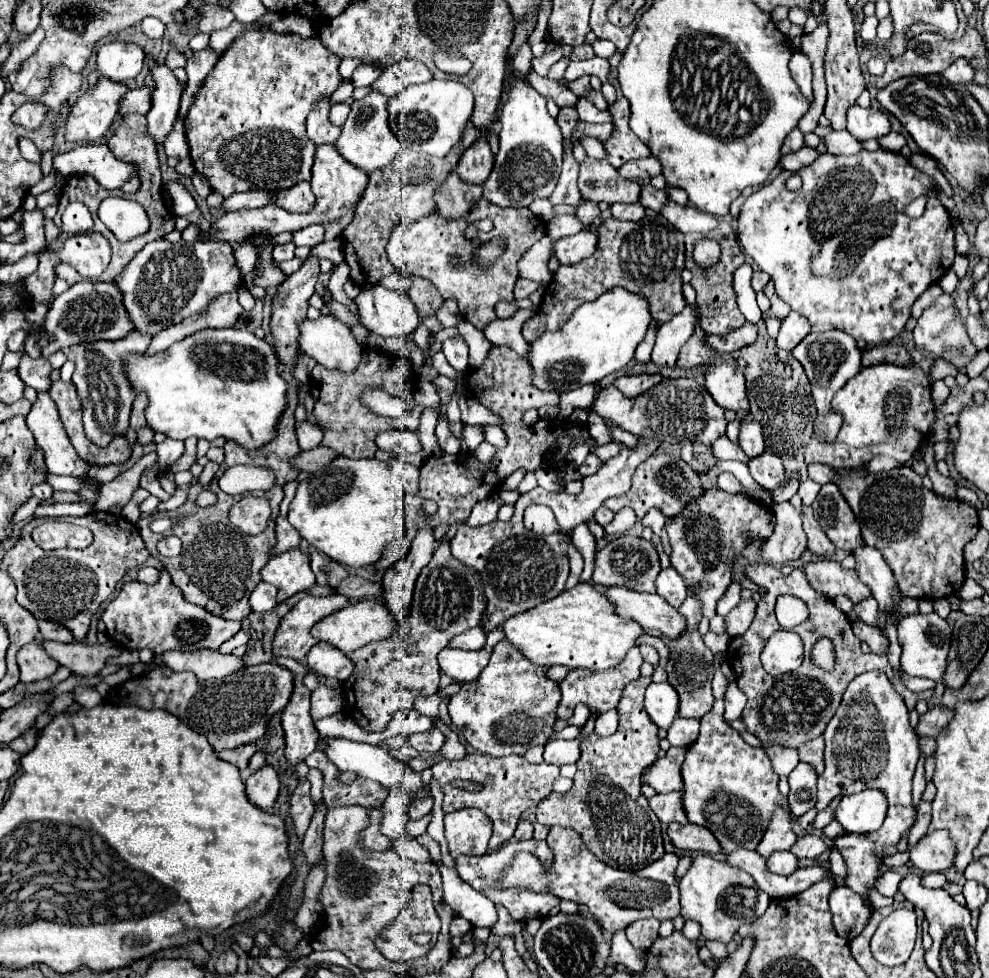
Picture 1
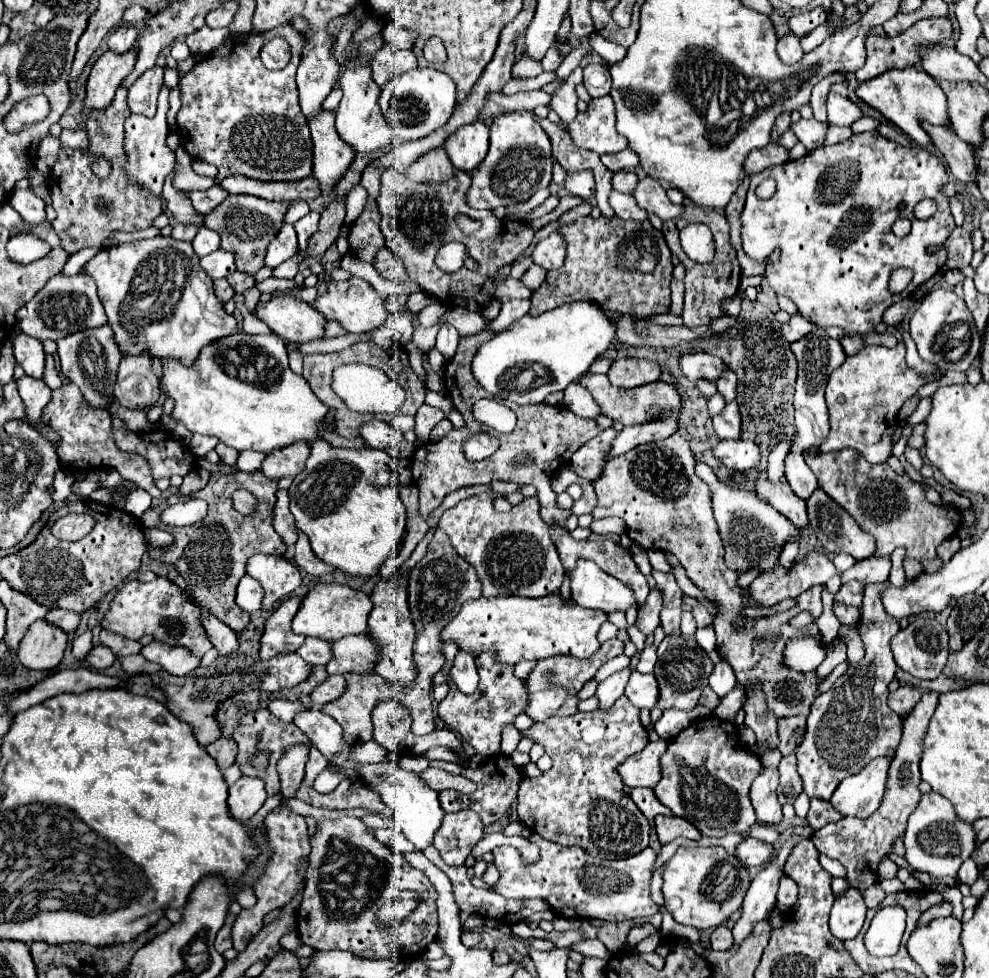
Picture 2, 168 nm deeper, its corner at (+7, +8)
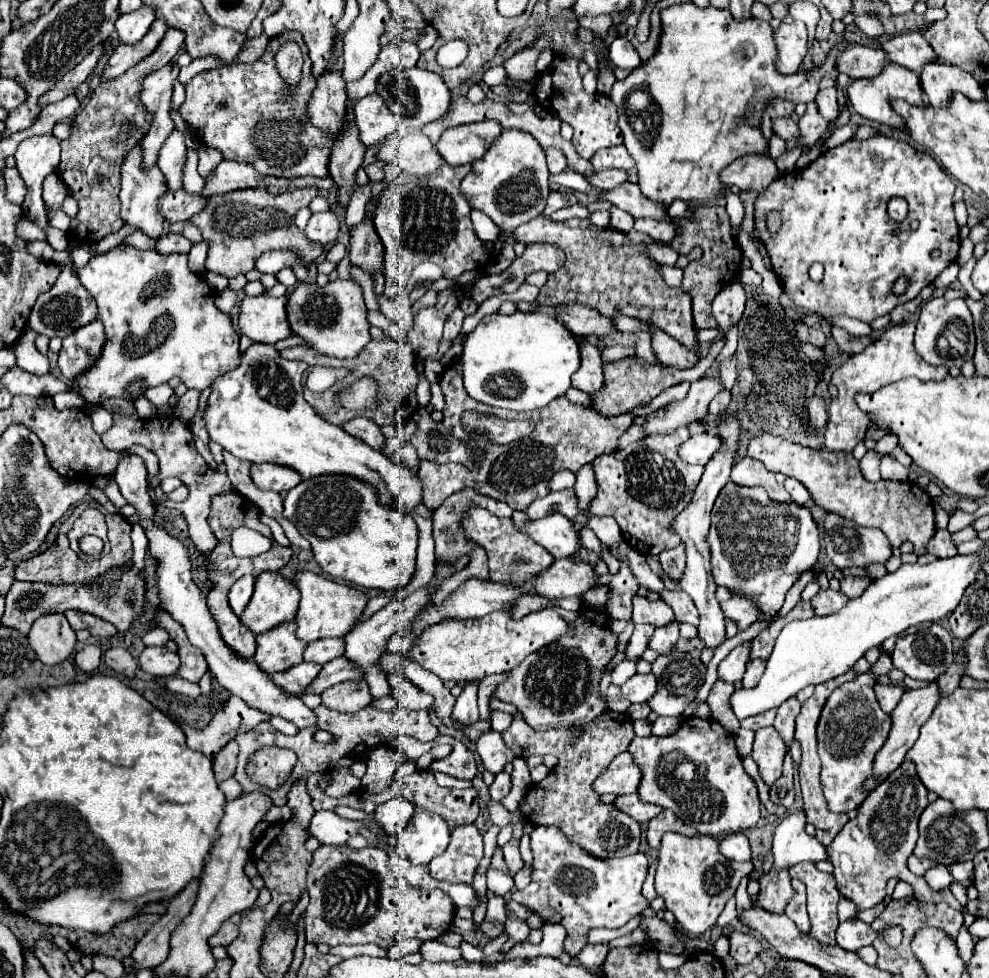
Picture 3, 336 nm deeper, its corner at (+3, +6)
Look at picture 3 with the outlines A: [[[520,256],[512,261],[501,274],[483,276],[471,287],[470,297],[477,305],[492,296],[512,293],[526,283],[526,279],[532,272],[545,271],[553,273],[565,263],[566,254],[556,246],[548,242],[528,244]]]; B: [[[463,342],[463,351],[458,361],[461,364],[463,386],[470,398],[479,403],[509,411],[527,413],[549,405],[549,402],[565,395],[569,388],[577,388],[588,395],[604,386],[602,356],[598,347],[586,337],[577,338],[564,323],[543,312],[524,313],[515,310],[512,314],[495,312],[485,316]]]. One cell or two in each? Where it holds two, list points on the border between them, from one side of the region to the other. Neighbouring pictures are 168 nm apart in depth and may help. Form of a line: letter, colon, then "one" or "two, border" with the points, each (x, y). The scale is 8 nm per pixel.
A: one
B: two, border (579, 338), (580, 364), (571, 375), (571, 386)

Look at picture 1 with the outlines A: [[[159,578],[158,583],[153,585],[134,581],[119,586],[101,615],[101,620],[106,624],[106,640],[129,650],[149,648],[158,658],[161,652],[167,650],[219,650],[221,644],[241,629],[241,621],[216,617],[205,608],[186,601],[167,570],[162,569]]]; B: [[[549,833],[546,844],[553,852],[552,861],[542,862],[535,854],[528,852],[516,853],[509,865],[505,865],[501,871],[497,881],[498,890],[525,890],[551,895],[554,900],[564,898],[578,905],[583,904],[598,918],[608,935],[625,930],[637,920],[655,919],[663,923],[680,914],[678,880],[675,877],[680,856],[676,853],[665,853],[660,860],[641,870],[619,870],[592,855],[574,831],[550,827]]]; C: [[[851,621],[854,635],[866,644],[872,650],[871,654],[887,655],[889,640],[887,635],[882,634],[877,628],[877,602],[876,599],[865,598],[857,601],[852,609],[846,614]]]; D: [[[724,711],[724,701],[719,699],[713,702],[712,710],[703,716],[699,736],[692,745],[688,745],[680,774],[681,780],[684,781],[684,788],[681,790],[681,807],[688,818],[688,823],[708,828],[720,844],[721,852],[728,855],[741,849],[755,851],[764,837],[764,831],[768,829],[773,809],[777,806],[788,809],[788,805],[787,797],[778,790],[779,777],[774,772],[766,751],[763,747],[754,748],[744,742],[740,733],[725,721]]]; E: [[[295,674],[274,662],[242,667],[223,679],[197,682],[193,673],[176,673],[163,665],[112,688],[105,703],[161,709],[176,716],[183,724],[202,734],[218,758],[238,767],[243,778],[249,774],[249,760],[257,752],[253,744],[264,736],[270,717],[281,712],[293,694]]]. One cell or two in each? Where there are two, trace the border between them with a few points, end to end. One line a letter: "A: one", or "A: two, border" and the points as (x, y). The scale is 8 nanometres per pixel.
A: one
B: one
C: two, border (851, 623), (856, 619), (860, 619), (876, 626)
D: one
E: two, border (252, 743), (244, 743), (237, 747), (220, 750), (217, 753)

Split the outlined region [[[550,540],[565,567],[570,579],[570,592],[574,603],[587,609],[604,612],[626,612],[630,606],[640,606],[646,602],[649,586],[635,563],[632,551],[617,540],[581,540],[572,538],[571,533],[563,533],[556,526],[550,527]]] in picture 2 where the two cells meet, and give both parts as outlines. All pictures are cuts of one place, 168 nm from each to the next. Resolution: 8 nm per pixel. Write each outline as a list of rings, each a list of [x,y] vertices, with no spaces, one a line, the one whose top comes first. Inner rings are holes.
[[[556,526],[550,527],[550,540],[554,547],[557,548],[557,553],[561,560],[561,564],[565,567],[566,572],[573,571],[577,568],[578,560],[591,560],[595,562],[603,572],[623,581],[626,586],[630,586],[634,597],[636,597],[638,605],[646,602],[649,594],[649,586],[646,575],[644,575],[635,563],[632,551],[622,546],[617,540],[607,538],[607,540],[581,540],[577,541],[572,538],[571,533],[563,533]]]
[[[578,560],[577,568],[566,572],[570,579],[570,592],[574,603],[587,609],[599,609],[604,612],[626,612],[630,606],[639,606],[630,586],[603,572],[591,560]]]

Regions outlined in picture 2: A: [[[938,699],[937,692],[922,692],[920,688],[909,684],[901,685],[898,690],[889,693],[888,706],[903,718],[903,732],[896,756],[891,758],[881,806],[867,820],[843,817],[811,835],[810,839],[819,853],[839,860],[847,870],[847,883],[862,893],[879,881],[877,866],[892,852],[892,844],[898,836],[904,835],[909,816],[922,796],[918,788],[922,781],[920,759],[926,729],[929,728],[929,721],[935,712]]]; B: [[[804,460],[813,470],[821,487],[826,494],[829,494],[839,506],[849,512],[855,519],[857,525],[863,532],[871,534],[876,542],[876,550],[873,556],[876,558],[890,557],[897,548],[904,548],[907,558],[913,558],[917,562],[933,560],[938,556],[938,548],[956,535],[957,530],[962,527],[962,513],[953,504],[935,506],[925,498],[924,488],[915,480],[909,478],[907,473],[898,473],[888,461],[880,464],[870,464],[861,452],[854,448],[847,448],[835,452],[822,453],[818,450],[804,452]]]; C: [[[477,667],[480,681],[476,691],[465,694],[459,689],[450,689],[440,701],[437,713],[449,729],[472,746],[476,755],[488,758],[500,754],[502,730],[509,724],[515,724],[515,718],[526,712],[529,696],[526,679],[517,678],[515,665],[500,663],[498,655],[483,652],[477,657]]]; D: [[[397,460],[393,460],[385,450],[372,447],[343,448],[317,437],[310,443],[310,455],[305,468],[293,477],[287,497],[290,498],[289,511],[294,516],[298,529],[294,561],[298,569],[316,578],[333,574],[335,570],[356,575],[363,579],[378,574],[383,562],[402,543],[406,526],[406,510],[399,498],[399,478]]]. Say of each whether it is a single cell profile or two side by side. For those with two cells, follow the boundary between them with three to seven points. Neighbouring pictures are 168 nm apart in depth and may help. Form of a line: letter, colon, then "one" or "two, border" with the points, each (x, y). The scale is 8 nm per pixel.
A: two, border (923, 692), (912, 710), (903, 718)
B: one
C: one
D: two, border (298, 531), (302, 531), (307, 536), (310, 547), (317, 557), (338, 569)

